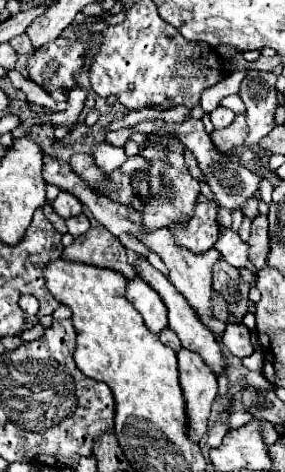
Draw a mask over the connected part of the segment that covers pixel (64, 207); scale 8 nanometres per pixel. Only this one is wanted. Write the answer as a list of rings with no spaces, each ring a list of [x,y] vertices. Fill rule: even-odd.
[[[60,191],[60,195],[52,201],[52,207],[62,219],[70,219],[70,217],[76,217],[82,213],[82,203],[66,191]]]

